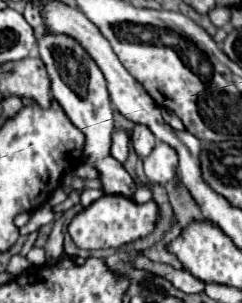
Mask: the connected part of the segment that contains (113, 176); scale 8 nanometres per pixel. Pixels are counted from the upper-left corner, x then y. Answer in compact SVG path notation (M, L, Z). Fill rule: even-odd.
M44 35L38 39L38 49L40 57L50 73L52 81L52 95L68 115L68 119L84 133L86 143L84 143L84 157L86 163L98 169L100 181L102 181L102 191L106 195L122 195L132 199L136 193L136 183L130 177L130 173L124 169L122 163L118 163L110 155L110 143L112 143L112 107L110 107L110 97L106 93L106 79L98 65L94 65L94 59L74 41L72 37L66 35ZM78 71L78 79L76 79Z

